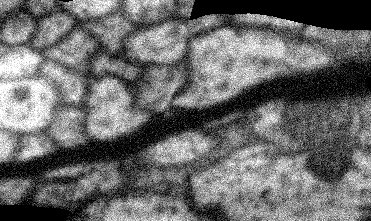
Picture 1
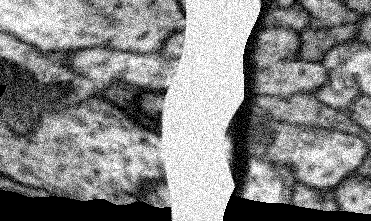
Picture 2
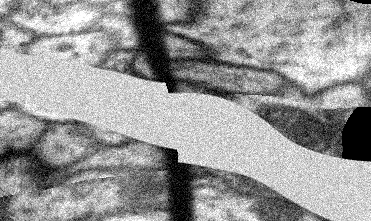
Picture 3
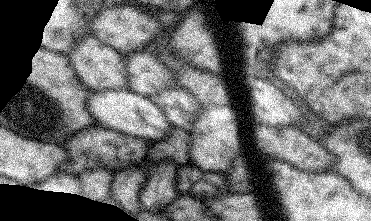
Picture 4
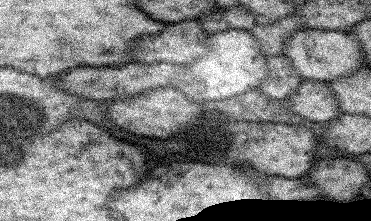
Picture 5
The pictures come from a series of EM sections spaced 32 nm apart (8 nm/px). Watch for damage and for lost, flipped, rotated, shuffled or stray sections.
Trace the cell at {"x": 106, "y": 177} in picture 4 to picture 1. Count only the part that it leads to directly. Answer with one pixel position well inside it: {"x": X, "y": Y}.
{"x": 19, "y": 26}

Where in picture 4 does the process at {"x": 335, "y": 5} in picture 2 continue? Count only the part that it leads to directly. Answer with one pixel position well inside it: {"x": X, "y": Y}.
{"x": 156, "y": 193}

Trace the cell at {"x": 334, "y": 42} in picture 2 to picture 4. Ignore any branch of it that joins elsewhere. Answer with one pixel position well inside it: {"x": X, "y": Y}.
{"x": 178, "y": 146}

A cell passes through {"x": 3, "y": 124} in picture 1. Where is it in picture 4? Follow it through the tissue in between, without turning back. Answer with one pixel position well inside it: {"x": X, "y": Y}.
{"x": 132, "y": 112}

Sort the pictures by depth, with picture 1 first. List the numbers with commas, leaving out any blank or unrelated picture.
1, 3, 2, 5, 4

